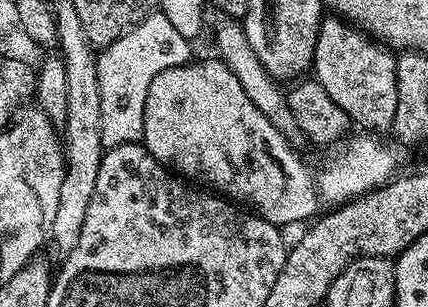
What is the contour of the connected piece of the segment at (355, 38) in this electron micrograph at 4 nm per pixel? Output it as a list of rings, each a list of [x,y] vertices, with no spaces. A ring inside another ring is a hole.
[[[339,17],[321,18],[311,70],[322,89],[330,93],[330,101],[334,101],[355,126],[356,123],[360,126],[357,128],[368,133],[384,133],[391,128],[394,108],[398,106],[396,55],[367,30]]]

